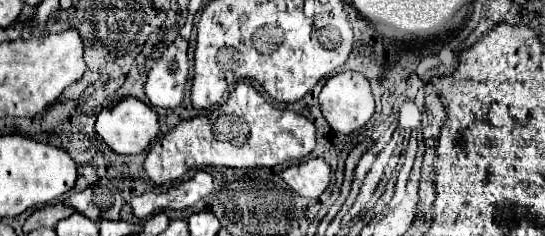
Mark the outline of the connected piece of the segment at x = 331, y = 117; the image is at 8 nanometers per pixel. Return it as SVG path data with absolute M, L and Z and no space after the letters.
M353 70L331 76L319 94L319 104L321 104L321 112L323 112L325 120L339 134L351 134L353 130L361 128L375 112L375 100L373 100L371 86L369 86L367 78Z

